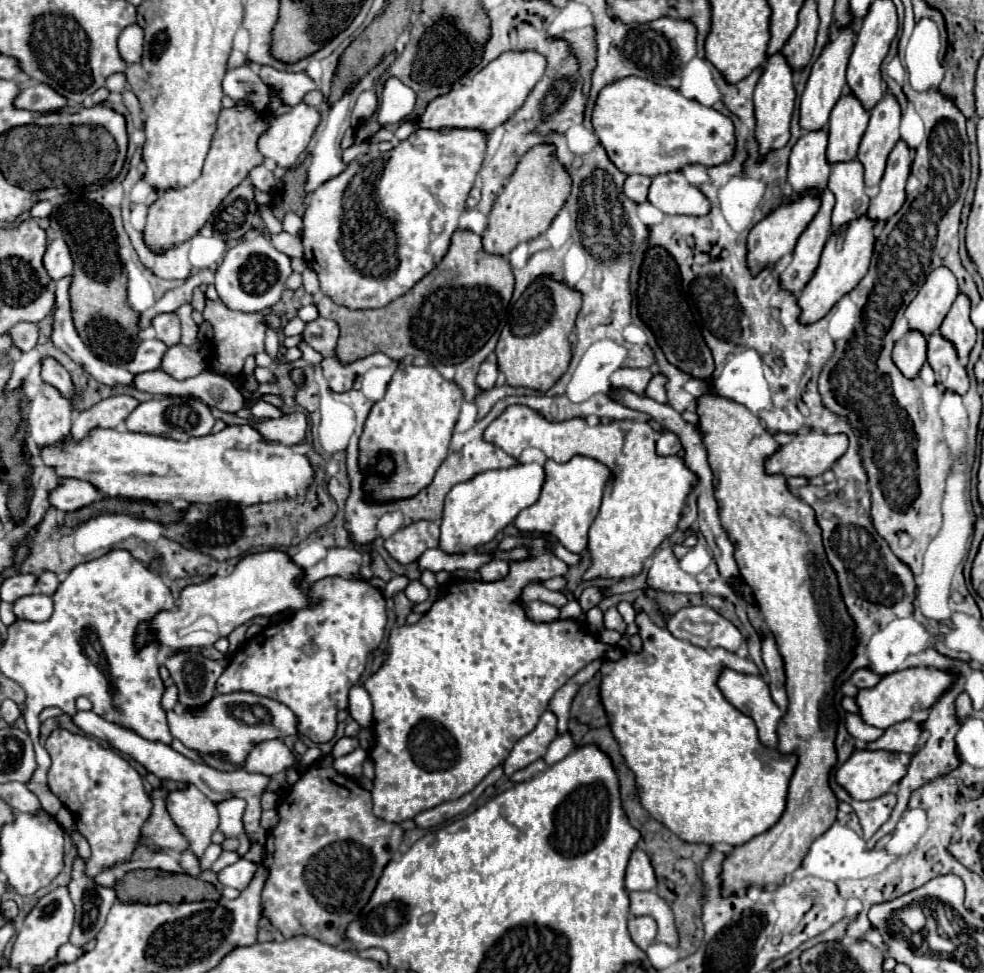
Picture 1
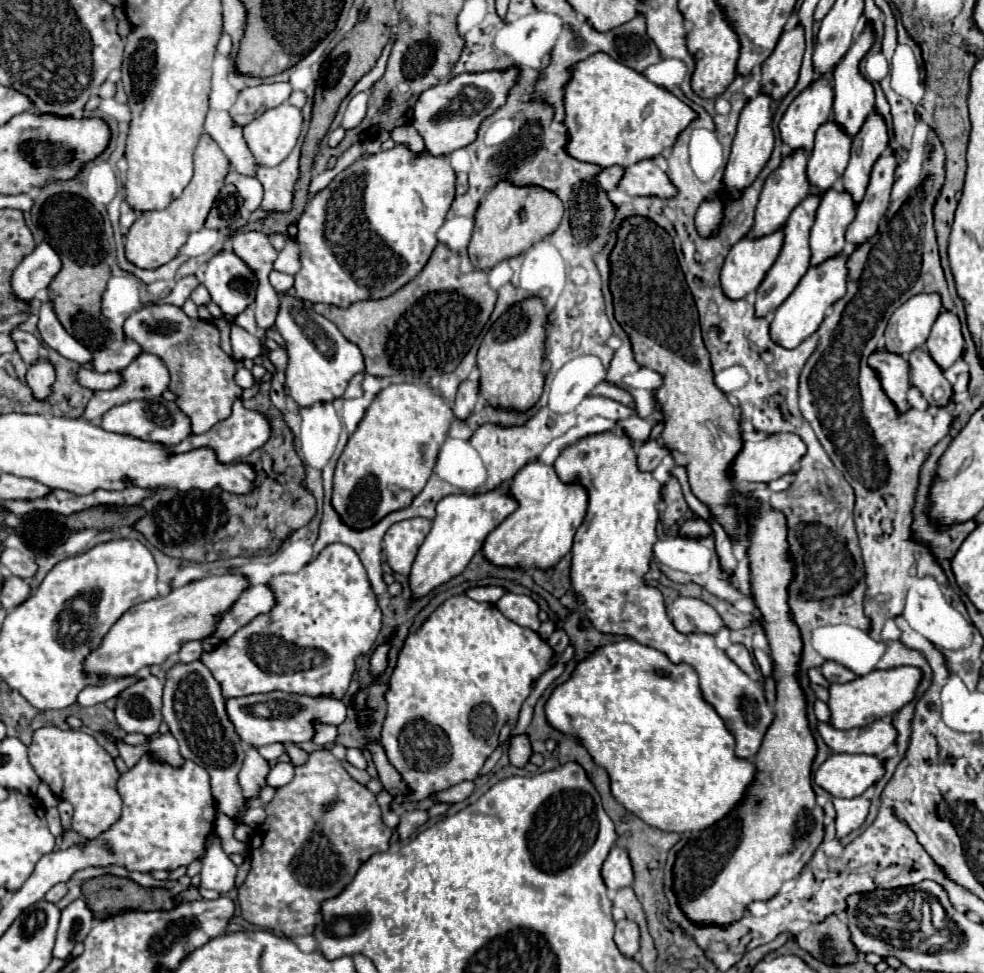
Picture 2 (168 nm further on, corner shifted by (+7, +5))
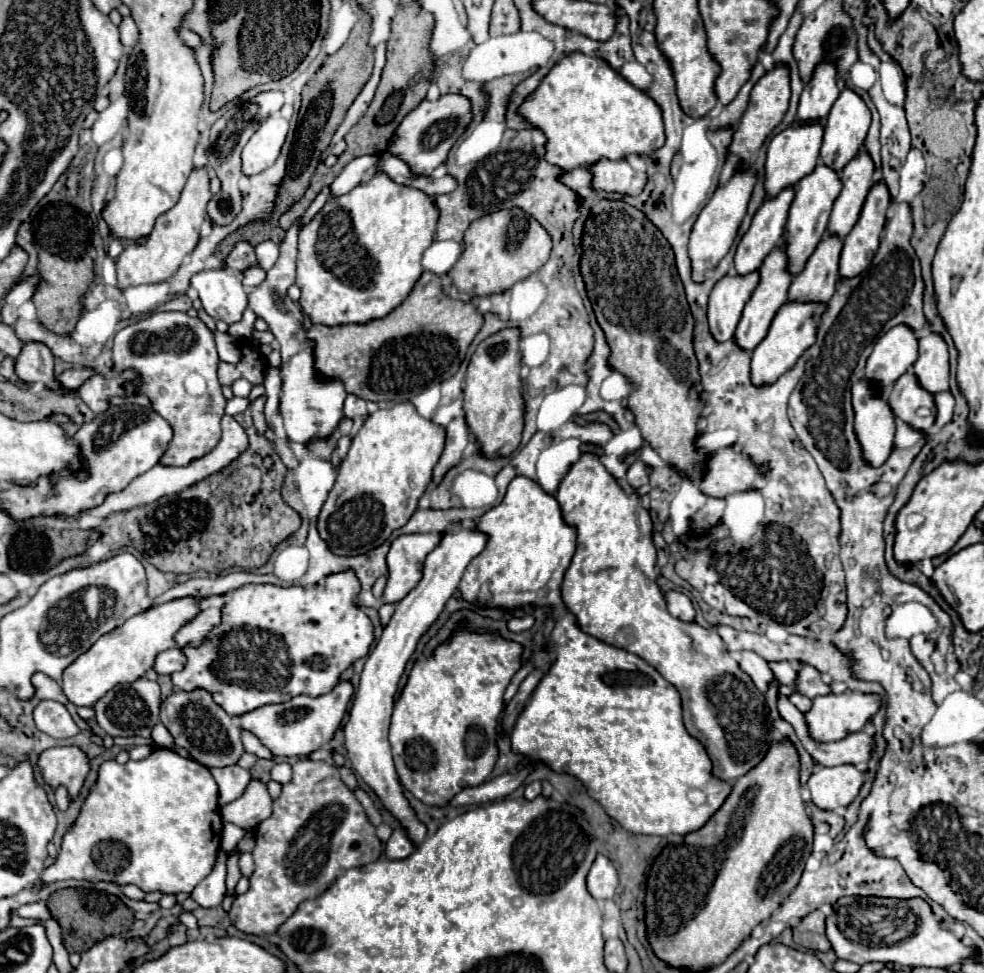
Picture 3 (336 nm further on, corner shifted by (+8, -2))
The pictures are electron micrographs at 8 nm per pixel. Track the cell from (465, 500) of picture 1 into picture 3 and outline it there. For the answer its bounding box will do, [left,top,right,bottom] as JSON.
[343,523,489,843]

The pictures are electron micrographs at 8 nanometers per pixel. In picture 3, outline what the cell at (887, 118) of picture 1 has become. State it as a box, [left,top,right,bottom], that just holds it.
[829,149,873,239]

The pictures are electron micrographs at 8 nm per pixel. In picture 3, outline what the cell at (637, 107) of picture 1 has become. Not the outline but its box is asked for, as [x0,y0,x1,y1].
[521,53,665,171]

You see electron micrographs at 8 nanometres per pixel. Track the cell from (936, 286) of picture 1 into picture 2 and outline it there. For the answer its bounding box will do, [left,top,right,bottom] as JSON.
[884,294,942,356]

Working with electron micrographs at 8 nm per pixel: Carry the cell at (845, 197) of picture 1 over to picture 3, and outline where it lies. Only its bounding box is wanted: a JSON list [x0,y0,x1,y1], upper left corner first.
[789,233,841,301]

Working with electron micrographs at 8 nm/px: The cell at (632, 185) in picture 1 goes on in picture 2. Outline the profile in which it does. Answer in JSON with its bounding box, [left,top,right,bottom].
[596,166,622,190]

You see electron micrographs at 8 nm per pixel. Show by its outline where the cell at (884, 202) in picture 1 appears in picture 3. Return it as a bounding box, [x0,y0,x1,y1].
[839,181,891,277]

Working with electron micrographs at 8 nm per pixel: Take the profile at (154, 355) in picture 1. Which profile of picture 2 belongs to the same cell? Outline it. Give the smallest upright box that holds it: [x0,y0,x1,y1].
[92,342,140,372]

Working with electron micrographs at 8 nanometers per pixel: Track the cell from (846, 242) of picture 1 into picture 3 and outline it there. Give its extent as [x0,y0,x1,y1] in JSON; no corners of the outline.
[751,301,827,385]

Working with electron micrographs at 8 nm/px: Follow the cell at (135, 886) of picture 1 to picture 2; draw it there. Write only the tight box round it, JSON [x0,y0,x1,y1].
[82,876,174,918]

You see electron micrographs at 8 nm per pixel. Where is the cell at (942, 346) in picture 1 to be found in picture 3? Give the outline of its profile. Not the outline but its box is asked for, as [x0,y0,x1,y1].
[887,373,937,431]

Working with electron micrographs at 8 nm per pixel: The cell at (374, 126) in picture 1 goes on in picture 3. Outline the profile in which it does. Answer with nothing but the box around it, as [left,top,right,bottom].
[279,1,435,229]

